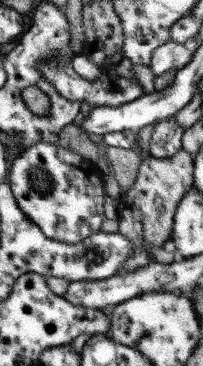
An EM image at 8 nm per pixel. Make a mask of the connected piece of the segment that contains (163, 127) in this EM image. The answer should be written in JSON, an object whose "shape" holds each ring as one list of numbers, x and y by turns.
{"shape":[[167,118,156,123,148,147,148,155,164,158,175,155,182,149,184,129,173,119]]}

